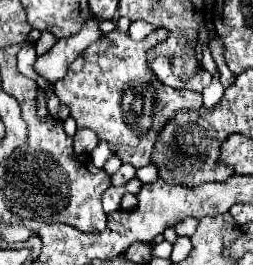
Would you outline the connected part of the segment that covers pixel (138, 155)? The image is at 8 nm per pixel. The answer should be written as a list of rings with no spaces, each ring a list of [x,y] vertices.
[[[155,29],[143,41],[133,41],[127,33],[111,31],[85,49],[85,53],[69,65],[67,75],[53,85],[55,95],[69,107],[77,127],[95,131],[99,141],[109,143],[113,155],[133,167],[145,167],[151,163],[159,131],[177,115],[177,111],[197,111],[203,105],[199,93],[151,81],[145,53],[167,37],[167,29]]]

